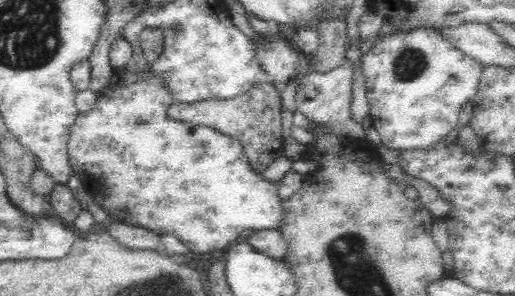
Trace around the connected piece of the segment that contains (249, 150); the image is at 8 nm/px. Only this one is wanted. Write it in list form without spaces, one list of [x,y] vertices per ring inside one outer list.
[[[259,80],[245,94],[233,96],[231,100],[229,98],[223,98],[223,100],[211,98],[211,100],[199,100],[199,102],[191,102],[191,104],[177,102],[175,108],[171,108],[171,114],[175,114],[175,118],[181,118],[183,122],[191,122],[197,126],[211,126],[231,138],[237,138],[241,142],[243,154],[249,158],[255,172],[263,174],[273,160],[283,156],[285,138],[283,138],[281,112],[285,106],[281,102],[283,102],[281,90],[275,88],[271,82]]]

